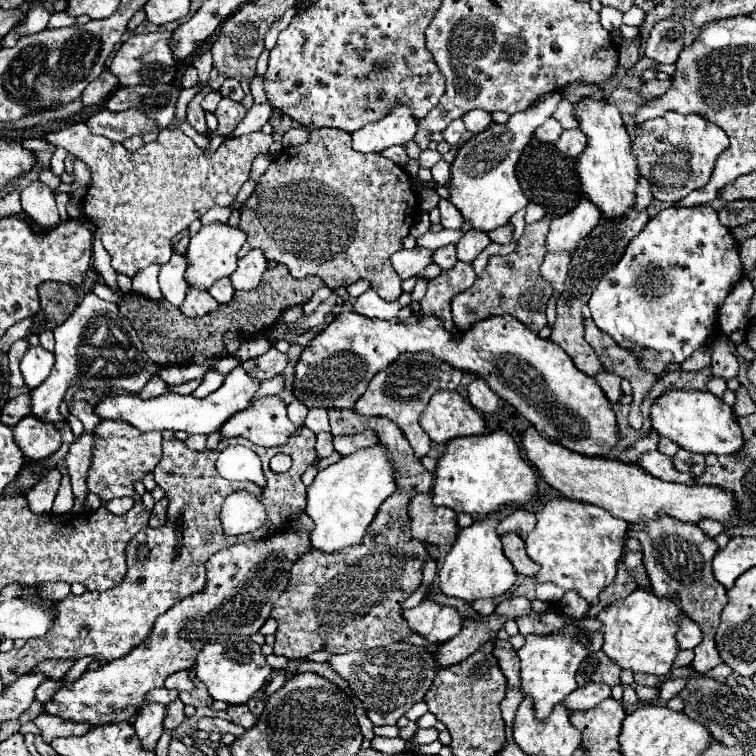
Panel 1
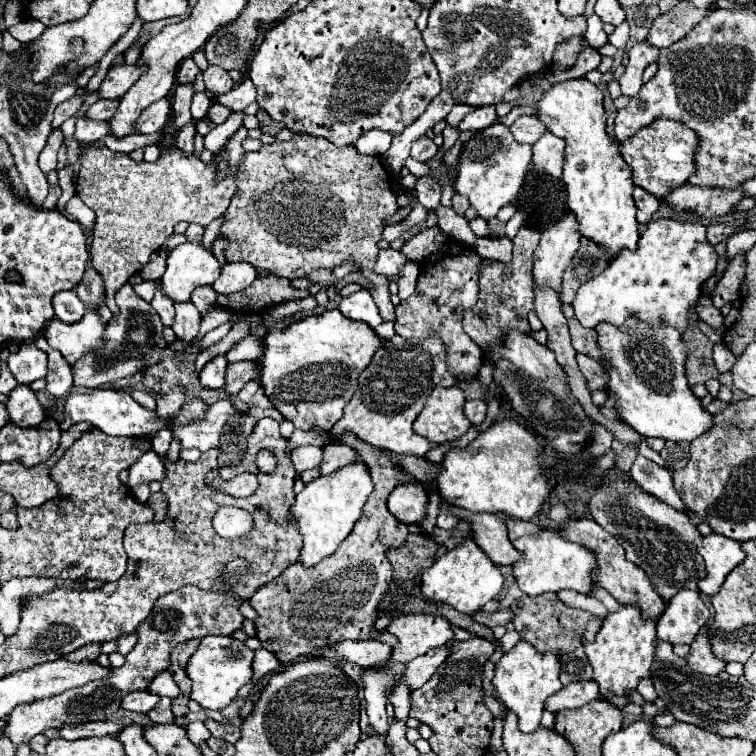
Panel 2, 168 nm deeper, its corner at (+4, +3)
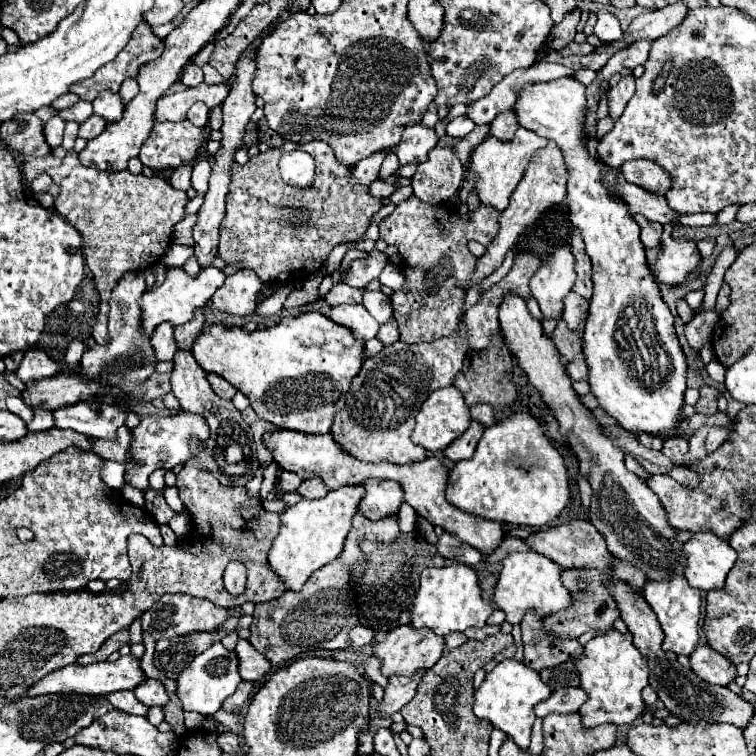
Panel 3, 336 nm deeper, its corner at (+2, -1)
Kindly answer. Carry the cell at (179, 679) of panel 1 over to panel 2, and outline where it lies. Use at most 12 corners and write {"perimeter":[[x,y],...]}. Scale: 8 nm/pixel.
{"perimeter":[[168,671],[158,673],[148,691],[160,697],[180,695]]}

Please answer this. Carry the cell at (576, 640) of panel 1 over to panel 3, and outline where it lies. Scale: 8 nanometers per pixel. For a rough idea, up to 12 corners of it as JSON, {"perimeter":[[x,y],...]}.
{"perimeter":[[504,659],[476,689],[476,717],[530,745],[534,705],[552,689]]}

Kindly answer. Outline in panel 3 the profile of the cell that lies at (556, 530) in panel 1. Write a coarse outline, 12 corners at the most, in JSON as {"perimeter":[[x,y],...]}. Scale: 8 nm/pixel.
{"perimeter":[[536,551],[508,553],[494,601],[508,623],[572,603],[562,567]]}

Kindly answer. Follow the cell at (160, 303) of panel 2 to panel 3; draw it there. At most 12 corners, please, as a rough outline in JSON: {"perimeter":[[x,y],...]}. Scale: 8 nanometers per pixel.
{"perimeter":[[160,323],[152,333],[158,361],[176,353],[172,323]]}

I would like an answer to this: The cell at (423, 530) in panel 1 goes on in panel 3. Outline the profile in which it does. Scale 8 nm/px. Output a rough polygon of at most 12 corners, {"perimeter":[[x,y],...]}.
{"perimeter":[[368,479],[358,507],[368,519],[398,515],[398,483]]}

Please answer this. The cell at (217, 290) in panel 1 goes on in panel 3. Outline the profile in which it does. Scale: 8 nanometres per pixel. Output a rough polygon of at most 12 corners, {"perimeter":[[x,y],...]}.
{"perimeter":[[200,307],[192,321],[176,327],[178,347],[192,347],[206,325],[206,309]]}

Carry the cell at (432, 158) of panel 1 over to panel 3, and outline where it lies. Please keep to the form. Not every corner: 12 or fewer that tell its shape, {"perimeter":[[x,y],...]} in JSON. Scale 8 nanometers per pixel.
{"perimeter":[[422,123],[406,127],[394,151],[400,165],[424,163],[438,137]]}

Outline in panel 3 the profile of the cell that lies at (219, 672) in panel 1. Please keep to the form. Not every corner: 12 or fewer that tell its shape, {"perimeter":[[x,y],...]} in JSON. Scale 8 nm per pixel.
{"perimeter":[[214,643],[178,677],[184,711],[212,717],[242,683]]}

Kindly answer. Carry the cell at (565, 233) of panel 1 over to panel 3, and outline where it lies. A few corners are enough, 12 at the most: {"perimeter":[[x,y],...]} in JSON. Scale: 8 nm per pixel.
{"perimeter":[[568,243],[530,279],[546,319],[558,317],[576,279]]}

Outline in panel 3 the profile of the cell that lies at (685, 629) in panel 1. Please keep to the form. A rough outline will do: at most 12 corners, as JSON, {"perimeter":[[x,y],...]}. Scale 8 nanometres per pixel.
{"perimeter":[[672,577],[644,585],[666,651],[700,639],[700,591]]}

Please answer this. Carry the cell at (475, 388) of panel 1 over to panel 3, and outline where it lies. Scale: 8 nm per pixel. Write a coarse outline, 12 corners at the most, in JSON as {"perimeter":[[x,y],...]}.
{"perimeter":[[472,419],[456,441],[444,451],[452,461],[470,459],[482,433]]}

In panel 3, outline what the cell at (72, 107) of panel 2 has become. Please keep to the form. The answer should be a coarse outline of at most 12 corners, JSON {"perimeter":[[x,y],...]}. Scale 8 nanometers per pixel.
{"perimeter":[[54,115],[44,125],[52,149],[62,143],[66,121]]}

